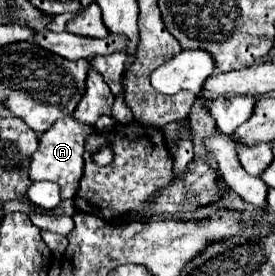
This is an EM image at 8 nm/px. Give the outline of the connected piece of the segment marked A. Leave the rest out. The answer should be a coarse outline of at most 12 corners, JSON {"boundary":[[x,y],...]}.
{"boundary":[[72,115],[40,137],[30,177],[74,197],[94,127]]}

